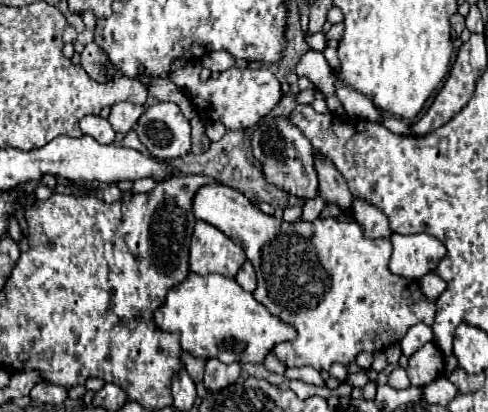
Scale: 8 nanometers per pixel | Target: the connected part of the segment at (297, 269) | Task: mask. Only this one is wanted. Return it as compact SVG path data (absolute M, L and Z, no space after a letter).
M208 184L208 186L202 186L202 188L196 192L196 196L194 196L194 216L196 216L198 220L204 220L204 222L216 226L216 228L222 230L230 240L234 240L234 244L238 244L238 246L244 248L246 258L252 262L252 266L254 266L254 270L256 270L256 278L258 278L258 286L256 286L256 290L252 292L252 296L254 296L272 316L278 316L278 320L282 320L284 324L290 324L290 326L296 328L298 336L296 336L294 340L276 344L274 350L272 350L272 354L274 354L284 366L288 366L288 368L290 368L290 366L312 366L312 368L316 368L316 370L330 370L330 366L336 364L336 362L348 366L348 364L352 364L352 362L356 360L356 356L358 356L360 352L380 352L382 348L386 348L386 346L390 346L390 344L398 344L398 342L406 336L408 328L414 326L414 324L420 324L420 322L424 322L424 324L428 324L428 326L434 324L436 300L428 300L416 280L410 280L410 278L392 274L392 272L388 270L388 260L390 260L390 252L392 252L390 240L388 240L388 238L366 238L364 228L362 228L356 220L346 220L346 222L342 222L342 220L338 220L338 218L334 218L334 216L328 216L328 218L316 218L314 222L302 222L302 220L298 220L298 222L284 222L282 218L264 214L258 206L254 206L250 200L246 200L246 196L242 196L242 192L238 192L238 190L234 190L234 188L226 188L224 184Z

